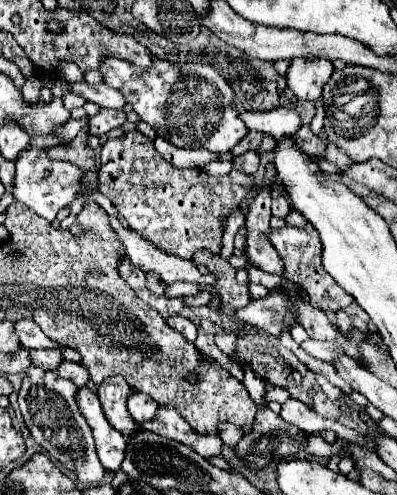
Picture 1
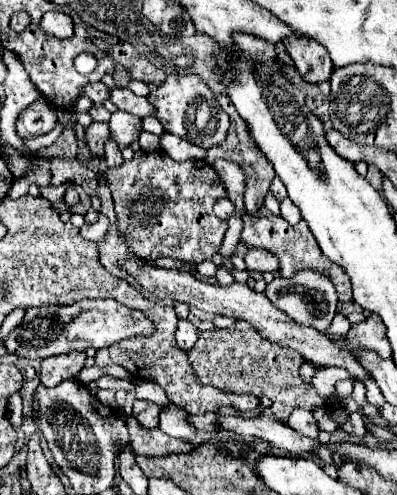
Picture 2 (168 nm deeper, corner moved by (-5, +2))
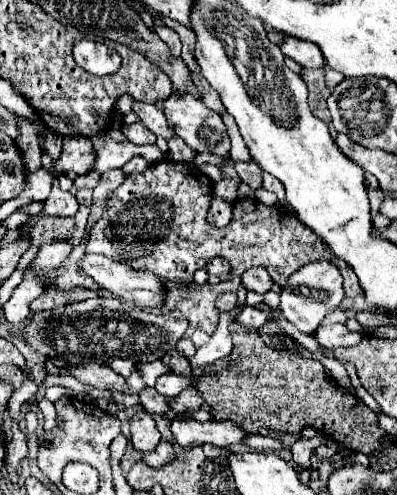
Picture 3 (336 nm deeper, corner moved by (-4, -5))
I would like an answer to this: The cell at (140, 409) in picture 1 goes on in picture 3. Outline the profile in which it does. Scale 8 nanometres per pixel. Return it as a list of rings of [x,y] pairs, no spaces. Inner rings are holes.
[[[139,409],[131,419],[131,439],[129,439],[131,447],[135,451],[153,451],[159,445],[159,439],[161,435],[155,427],[153,417]]]

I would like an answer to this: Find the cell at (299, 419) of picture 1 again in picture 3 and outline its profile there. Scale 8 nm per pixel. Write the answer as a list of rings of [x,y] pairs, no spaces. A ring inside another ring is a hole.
[[[317,435],[315,439],[299,439],[299,441],[295,441],[293,443],[293,447],[291,447],[291,455],[293,455],[293,463],[297,463],[299,467],[303,467],[303,469],[309,469],[311,467],[311,463],[309,463],[309,457],[311,457],[311,449],[315,449],[315,447],[319,447],[319,445],[323,445],[325,443],[325,439],[323,439],[323,435]]]

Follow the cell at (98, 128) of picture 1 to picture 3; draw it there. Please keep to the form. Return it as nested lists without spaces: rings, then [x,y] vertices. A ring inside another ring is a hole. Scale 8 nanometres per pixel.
[[[133,123],[133,125],[123,125],[121,129],[127,139],[135,145],[149,145],[149,143],[155,143],[155,135],[151,135],[151,131],[147,131],[147,127],[143,127],[143,123]]]

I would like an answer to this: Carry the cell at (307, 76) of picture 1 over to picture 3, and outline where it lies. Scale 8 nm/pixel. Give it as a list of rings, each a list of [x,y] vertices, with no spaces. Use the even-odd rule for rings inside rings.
[[[269,31],[269,41],[273,41],[275,45],[279,45],[279,49],[291,57],[293,61],[297,61],[301,67],[309,67],[309,69],[317,69],[325,63],[319,47],[315,47],[315,43],[311,41],[303,41],[303,39],[295,39],[289,35],[283,35],[279,31]]]

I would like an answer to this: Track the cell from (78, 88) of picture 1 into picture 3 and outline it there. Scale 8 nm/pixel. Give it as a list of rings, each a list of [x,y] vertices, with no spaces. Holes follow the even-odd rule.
[[[135,101],[133,111],[141,117],[141,123],[151,133],[155,133],[157,137],[163,137],[163,139],[173,139],[175,137],[175,131],[171,131],[171,127],[167,125],[167,119],[165,119],[165,115],[163,115],[163,111],[159,107]]]

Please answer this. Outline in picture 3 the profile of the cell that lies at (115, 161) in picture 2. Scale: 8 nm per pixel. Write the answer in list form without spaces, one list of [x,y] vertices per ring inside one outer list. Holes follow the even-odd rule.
[[[133,157],[133,159],[123,167],[123,171],[125,171],[125,173],[143,173],[147,167],[149,167],[149,163],[147,163],[143,157]]]

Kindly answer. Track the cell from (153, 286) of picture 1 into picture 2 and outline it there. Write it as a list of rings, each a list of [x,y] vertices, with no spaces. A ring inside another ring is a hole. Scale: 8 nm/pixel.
[[[120,260],[120,268],[124,268],[128,274],[132,274],[148,292],[152,292],[156,298],[172,300],[172,302],[184,302],[188,306],[194,306],[204,312],[220,314],[220,316],[232,316],[232,318],[242,318],[248,320],[264,338],[268,338],[274,344],[280,344],[284,348],[292,348],[300,352],[306,360],[314,362],[316,366],[338,366],[344,368],[350,376],[354,376],[360,382],[372,380],[368,370],[364,370],[358,360],[344,348],[338,348],[332,340],[328,340],[322,332],[316,332],[316,328],[300,326],[294,320],[290,320],[284,312],[276,310],[266,294],[258,294],[246,284],[230,284],[230,286],[218,286],[218,284],[208,284],[204,280],[194,278],[188,272],[182,270],[166,270],[166,268],[156,268],[150,264],[140,264],[136,260]]]

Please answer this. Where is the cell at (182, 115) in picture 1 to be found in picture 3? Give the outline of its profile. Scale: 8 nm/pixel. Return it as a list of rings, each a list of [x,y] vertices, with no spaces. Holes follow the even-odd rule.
[[[173,93],[165,103],[163,103],[163,111],[165,117],[169,121],[169,125],[175,129],[175,133],[195,151],[199,153],[211,153],[211,155],[219,155],[219,157],[229,157],[229,135],[227,129],[219,117],[219,113],[211,111],[209,107],[205,107],[205,103],[201,99],[195,99],[193,95],[181,95],[181,93]]]

